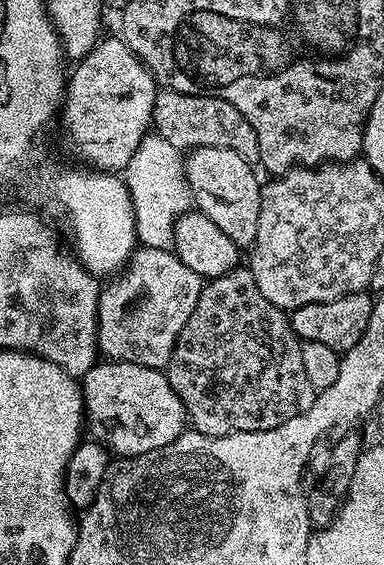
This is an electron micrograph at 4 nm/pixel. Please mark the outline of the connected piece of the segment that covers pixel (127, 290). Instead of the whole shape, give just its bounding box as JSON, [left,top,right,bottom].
[96,268,205,370]

